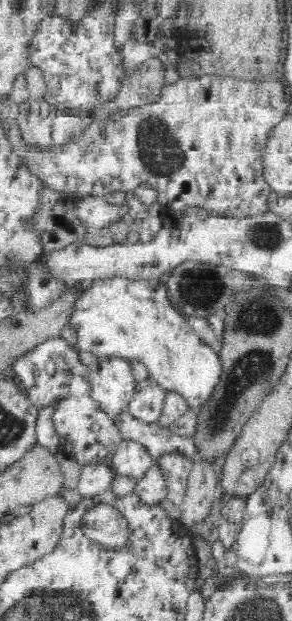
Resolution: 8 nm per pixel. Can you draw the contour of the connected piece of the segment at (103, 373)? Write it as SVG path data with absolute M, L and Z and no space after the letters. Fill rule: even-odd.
M107 357L103 362L96 362L90 369L90 395L105 414L111 417L128 410L136 386L136 370L130 367L129 360L119 357Z

